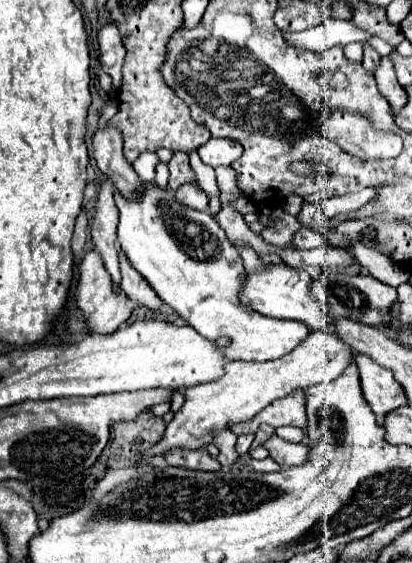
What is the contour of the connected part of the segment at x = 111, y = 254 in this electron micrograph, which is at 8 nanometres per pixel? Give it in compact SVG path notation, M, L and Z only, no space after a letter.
M111 179L103 181L99 187L99 197L95 205L95 217L91 221L91 241L95 251L103 257L105 267L115 285L119 285L119 259L117 259L117 223L119 211L113 201L115 187Z

